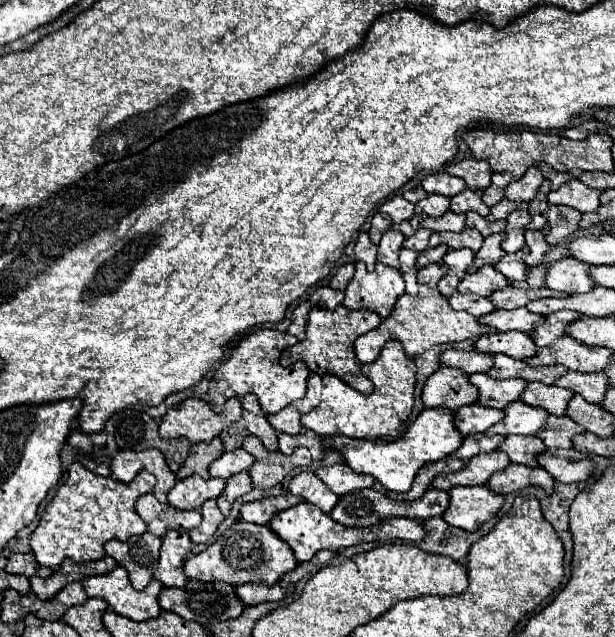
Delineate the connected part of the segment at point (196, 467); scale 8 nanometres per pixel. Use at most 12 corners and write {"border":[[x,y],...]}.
{"border":[[221,438],[199,442],[189,456],[177,478],[199,474],[209,478],[209,464],[225,452]]}

